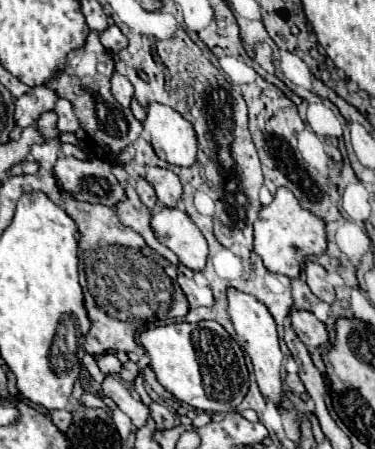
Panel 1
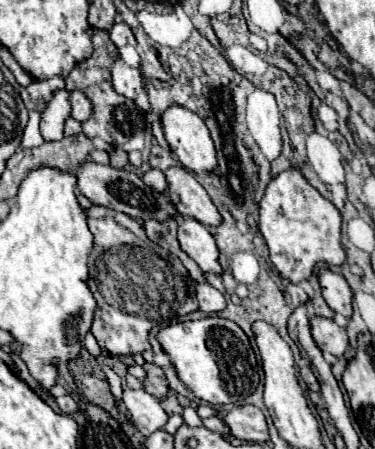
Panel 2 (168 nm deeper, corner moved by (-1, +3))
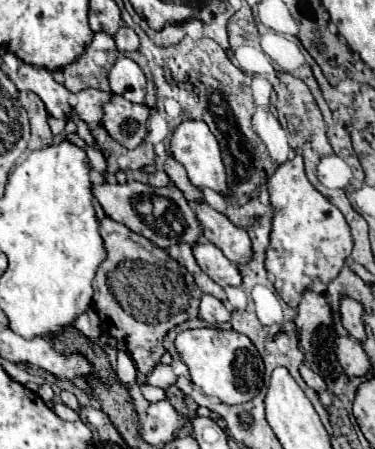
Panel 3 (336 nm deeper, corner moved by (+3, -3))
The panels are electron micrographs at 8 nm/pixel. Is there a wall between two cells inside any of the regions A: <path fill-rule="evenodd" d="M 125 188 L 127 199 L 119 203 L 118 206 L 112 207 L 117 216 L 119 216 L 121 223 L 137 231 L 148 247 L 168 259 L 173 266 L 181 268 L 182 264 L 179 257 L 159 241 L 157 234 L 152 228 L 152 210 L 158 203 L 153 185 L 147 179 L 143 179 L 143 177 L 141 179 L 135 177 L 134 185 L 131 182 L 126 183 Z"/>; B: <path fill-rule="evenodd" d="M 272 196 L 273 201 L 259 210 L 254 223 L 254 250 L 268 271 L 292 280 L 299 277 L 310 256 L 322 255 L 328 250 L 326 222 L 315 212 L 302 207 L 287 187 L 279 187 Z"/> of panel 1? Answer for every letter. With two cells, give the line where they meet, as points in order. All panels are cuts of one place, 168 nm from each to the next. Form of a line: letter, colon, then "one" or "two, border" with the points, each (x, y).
A: two, border (134, 185), (133, 187), (138, 197), (151, 210)
B: one

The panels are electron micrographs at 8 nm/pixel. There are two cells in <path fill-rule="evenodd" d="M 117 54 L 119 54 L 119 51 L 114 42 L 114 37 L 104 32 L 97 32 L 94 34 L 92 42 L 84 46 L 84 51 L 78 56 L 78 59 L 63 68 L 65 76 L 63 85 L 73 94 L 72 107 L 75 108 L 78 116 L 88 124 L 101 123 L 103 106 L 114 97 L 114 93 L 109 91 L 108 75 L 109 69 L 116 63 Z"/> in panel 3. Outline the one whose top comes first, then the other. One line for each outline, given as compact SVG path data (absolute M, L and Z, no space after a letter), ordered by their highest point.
M104 32L95 33L78 59L64 66L63 85L73 95L88 88L109 91L109 69L116 63L117 54L119 51L113 36Z
M88 88L73 95L72 107L75 108L78 116L84 122L98 124L101 123L103 117L103 106L110 102L113 97L114 93L112 91Z

